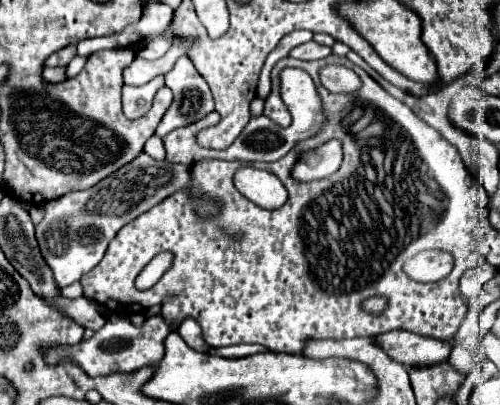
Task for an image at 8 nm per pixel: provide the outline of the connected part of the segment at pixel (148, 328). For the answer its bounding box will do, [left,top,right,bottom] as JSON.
[62,315,170,377]

